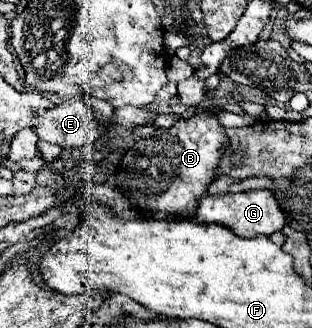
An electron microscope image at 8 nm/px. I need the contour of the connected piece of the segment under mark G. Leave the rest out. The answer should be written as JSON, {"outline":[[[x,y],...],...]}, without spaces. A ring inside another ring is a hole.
{"outline":[[[251,190],[243,194],[225,194],[225,196],[203,196],[199,198],[195,220],[201,224],[225,226],[241,238],[253,238],[257,234],[269,236],[273,232],[279,232],[285,224],[283,212],[279,212],[279,206],[275,206],[275,196],[271,194],[271,190]]]}

